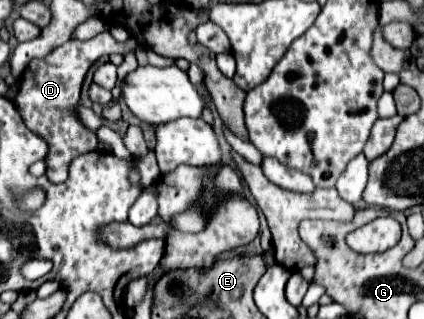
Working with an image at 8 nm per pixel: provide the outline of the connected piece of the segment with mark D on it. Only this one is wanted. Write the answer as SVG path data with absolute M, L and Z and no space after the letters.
M108 31L102 35L96 35L94 39L88 39L86 43L76 43L74 39L66 41L60 47L54 47L44 59L32 59L22 73L20 79L20 91L16 97L16 107L22 115L24 125L34 131L36 135L44 137L46 143L50 143L50 151L46 155L48 169L46 175L52 183L66 181L68 175L68 163L76 155L82 155L86 151L98 149L98 135L96 131L88 129L80 117L78 117L78 103L80 103L80 91L84 77L88 69L102 57L110 53L124 53L126 49L134 49L136 43L130 37L126 43L118 43Z

